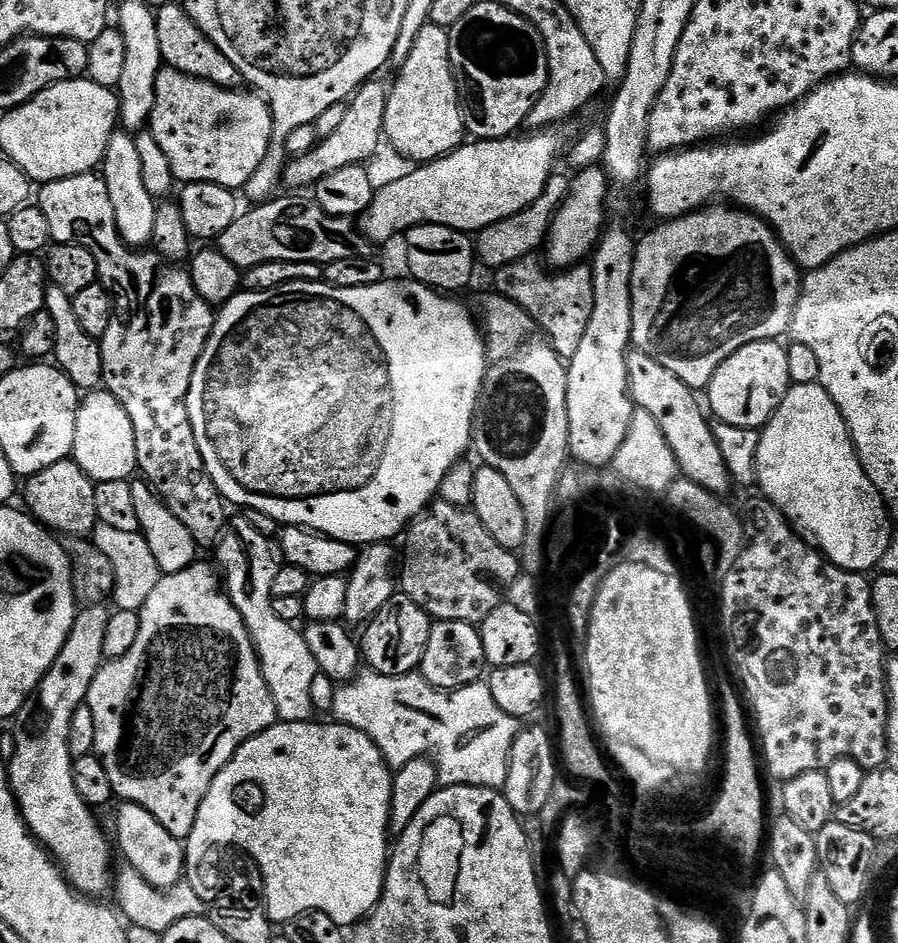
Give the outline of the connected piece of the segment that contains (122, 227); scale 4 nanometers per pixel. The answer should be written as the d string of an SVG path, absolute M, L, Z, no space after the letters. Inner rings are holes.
M124 130L112 133L106 146L102 175L106 190L110 190L110 206L114 206L114 218L120 237L129 246L147 245L154 234L154 214L158 200L150 194L150 190L146 190L146 182L142 182L142 161L138 158L135 135Z

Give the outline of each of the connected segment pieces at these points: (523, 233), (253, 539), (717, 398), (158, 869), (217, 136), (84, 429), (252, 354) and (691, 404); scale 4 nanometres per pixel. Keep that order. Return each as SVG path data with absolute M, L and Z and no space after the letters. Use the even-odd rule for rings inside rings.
M553 174L546 182L542 194L538 194L538 198L534 202L530 202L530 206L526 206L510 218L502 218L502 222L494 222L483 228L474 240L479 263L483 267L485 264L489 270L495 270L507 264L513 264L515 260L520 260L523 256L533 255L537 251L536 247L539 246L540 240L542 244L547 237L552 226L552 217L556 215L556 209L568 196L569 187L569 177Z
M240 516L234 517L233 520L231 517L227 521L224 535L220 537L219 552L219 567L222 572L224 567L223 575L226 577L226 595L242 614L244 625L252 634L256 654L260 657L264 681L278 705L283 723L311 721L314 709L310 686L314 686L318 669L314 662L314 654L310 654L310 646L306 646L304 641L303 631L274 614L272 587L278 567L278 556L274 551L273 541L250 521L243 520ZM260 612L264 612L264 616L260 616Z
M759 340L730 354L730 358L726 358L722 366L718 366L706 389L706 404L711 415L722 424L763 429L778 410L782 398L792 384L786 362L787 353L788 349L783 343L780 345L776 340Z
M127 802L119 805L116 812L116 840L120 843L120 852L125 856L127 867L138 870L150 886L161 890L173 888L181 883L186 865L185 845L172 834L148 810L137 804Z
M167 66L161 67L156 79L156 97L150 121L150 130L170 158L170 170L177 181L184 184L217 184L233 190L243 189L256 170L270 143L272 110L267 100L255 91L236 92L232 88L219 88L205 80L182 74Z
M92 390L81 399L76 410L71 459L96 484L128 480L131 472L137 471L134 426L130 422L130 414L126 414L114 394Z
M385 278L374 286L362 286L361 288L334 288L327 282L318 280L295 280L289 284L283 284L277 288L271 288L265 292L249 292L240 290L235 296L230 297L219 309L216 316L216 325L212 328L210 338L202 350L202 354L196 363L196 369L190 382L188 391L188 413L190 414L190 426L194 426L194 438L198 442L198 450L202 454L202 462L206 462L206 470L214 482L214 486L224 497L229 505L237 504L240 508L253 508L261 512L262 517L269 521L275 521L280 526L299 526L321 536L329 536L335 540L341 540L353 546L367 546L381 542L391 541L391 536L399 537L407 529L408 523L417 516L423 508L427 508L433 500L437 499L442 478L450 470L452 464L456 464L469 451L472 442L472 420L476 417L476 404L480 400L480 391L484 385L486 371L486 353L484 351L484 337L473 313L468 312L459 304L459 299L449 298L441 294L435 288L428 288L419 280L405 278L405 280L391 280Z
M632 350L628 353L628 391L632 394L633 405L639 411L648 412L654 418L654 422L658 422L668 445L674 450L677 469L687 479L693 480L693 482L714 494L726 491L728 484L730 485L730 477L726 470L726 462L722 458L722 450L718 450L718 442L712 433L713 425L708 424L710 416L702 403L701 397L699 400L696 397L699 395L690 386L686 386L686 382L682 382L682 378L670 374L670 370L666 370L666 366L662 366L662 362L650 358L650 354L639 350Z

